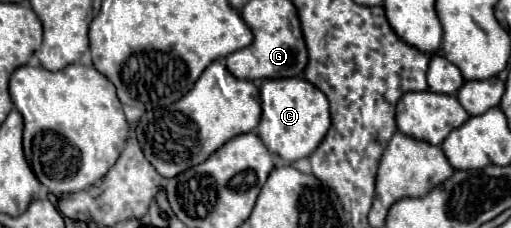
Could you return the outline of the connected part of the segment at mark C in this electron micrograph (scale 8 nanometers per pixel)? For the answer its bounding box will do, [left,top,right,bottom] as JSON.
[257,78,331,162]

